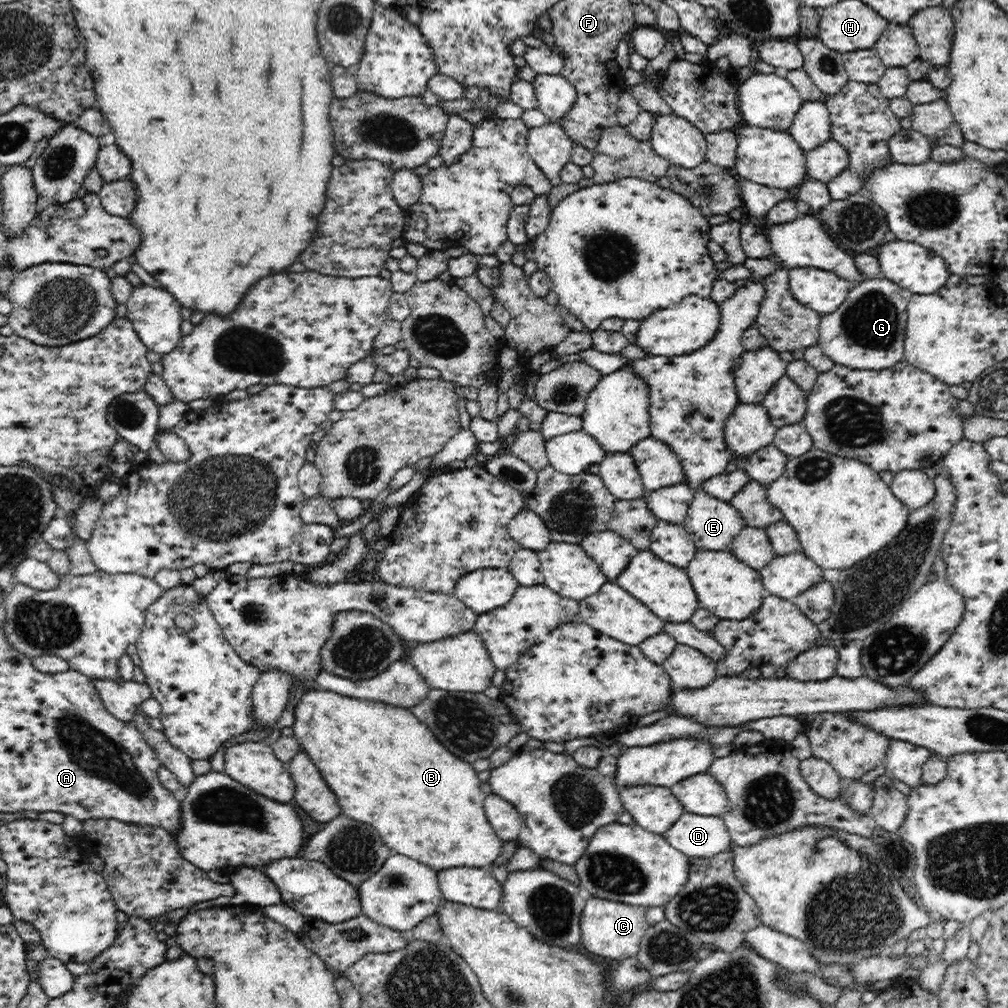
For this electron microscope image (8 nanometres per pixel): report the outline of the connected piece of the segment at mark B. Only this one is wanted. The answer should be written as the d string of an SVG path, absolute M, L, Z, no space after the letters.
M310 691L295 707L293 736L318 766L322 778L338 796L344 814L374 826L384 844L438 872L454 867L492 867L502 852L502 840L487 819L481 780L472 764L450 754L410 709L349 698L332 691Z

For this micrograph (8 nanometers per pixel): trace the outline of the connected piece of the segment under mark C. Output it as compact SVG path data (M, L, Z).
M586 896L586 899L584 914L580 921L581 942L584 948L596 956L614 960L636 957L649 927L646 908L592 896Z

